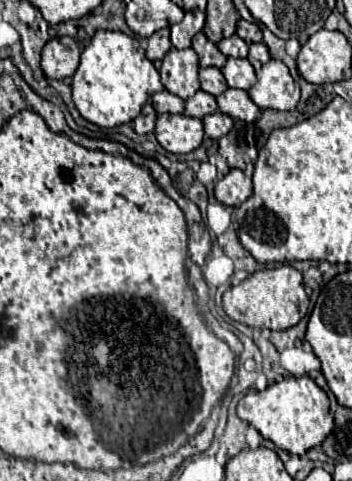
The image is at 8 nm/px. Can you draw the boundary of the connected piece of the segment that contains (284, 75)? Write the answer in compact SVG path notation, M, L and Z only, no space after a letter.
M270 59L258 71L258 81L248 89L248 95L260 109L292 111L300 99L300 87L282 61Z

